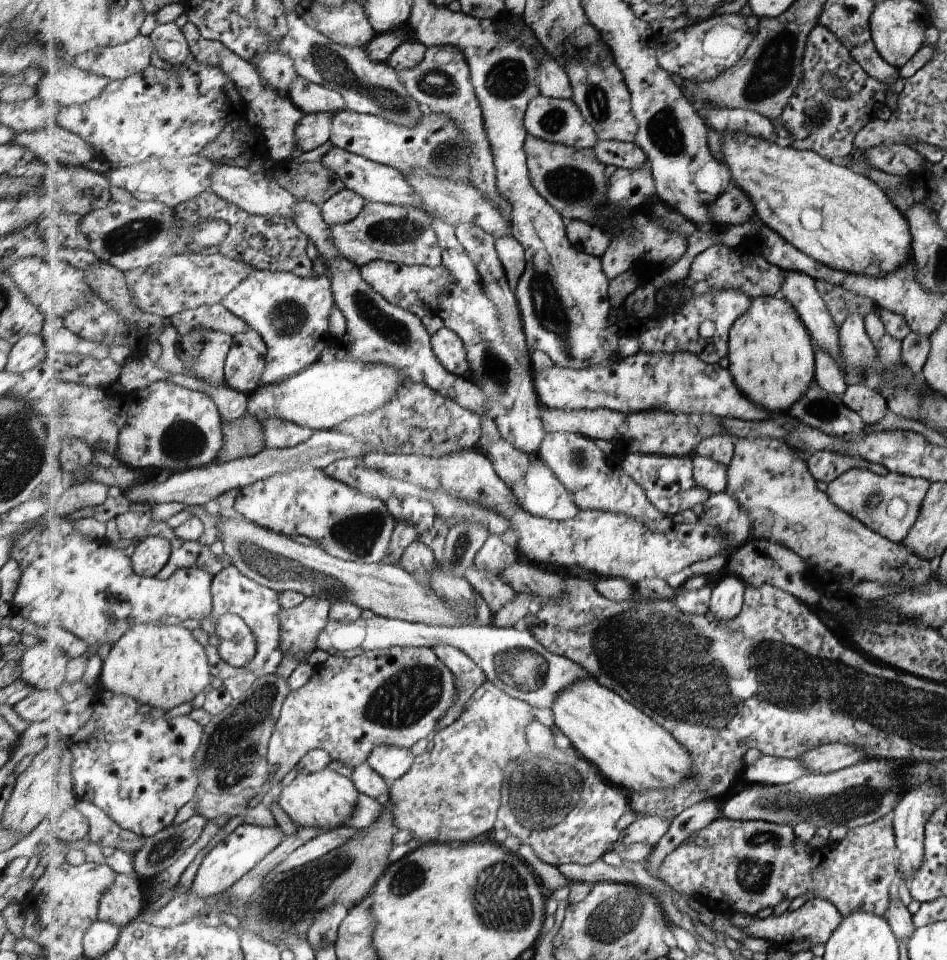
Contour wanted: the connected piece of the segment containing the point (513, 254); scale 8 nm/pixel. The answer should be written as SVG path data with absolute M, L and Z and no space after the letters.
M513 235L498 238L497 240L496 248L507 275L507 284L511 288L511 292L515 294L517 285L523 274L525 274L526 250L523 244Z

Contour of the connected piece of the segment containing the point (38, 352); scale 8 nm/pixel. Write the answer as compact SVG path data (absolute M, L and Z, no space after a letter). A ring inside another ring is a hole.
M41 334L22 336L11 345L4 371L24 375L33 366L39 366L46 359L47 352L43 350Z

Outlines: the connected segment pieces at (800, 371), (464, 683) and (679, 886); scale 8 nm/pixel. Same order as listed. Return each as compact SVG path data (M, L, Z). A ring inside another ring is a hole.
M780 294L752 300L751 308L733 324L728 336L728 369L752 402L770 412L789 412L816 380L813 336L789 300Z
M437 646L433 648L437 653L437 656L445 662L447 668L451 670L453 678L455 678L455 696L453 697L453 706L449 706L449 710L445 710L441 714L441 720L439 720L439 729L436 731L439 732L441 729L447 728L450 724L453 724L461 716L461 713L466 707L465 704L469 702L469 699L488 681L486 672L463 650L457 650L453 646Z
M721 815L721 818L691 835L680 847L665 857L659 878L678 893L691 895L697 901L709 896L732 912L752 916L761 912L763 908L775 908L783 900L791 901L810 888L815 888L818 889L818 893L809 898L830 898L844 917L856 912L866 912L886 920L887 911L890 910L889 888L895 876L891 827L891 824L885 826L883 822L877 822L877 824L861 824L853 829L848 828L845 838L840 843L821 854L814 852L809 856L807 852L803 852L805 842L795 836L794 827L767 821L731 821ZM819 855L825 858L825 862L821 862L819 868L815 868Z

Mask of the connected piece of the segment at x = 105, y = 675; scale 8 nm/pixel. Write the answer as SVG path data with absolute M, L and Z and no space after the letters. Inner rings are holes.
M139 623L131 626L125 636L111 646L108 656L104 659L99 684L105 690L115 694L127 694L135 698L139 704L148 704L153 708L171 710L185 702L193 702L209 684L211 684L212 666L210 665L209 649L202 646L191 636L191 630L182 626L167 624Z

